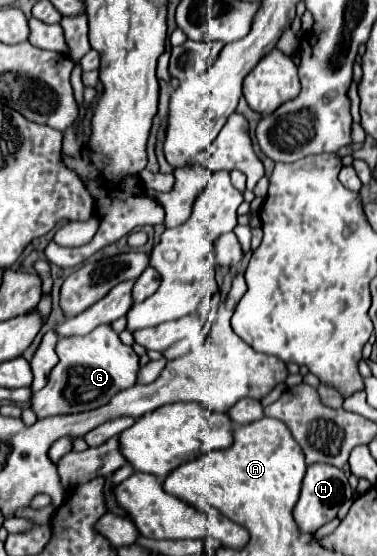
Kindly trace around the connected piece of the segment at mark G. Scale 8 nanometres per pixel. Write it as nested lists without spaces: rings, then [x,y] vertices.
[[[97,326],[87,336],[61,338],[57,342],[57,356],[59,364],[51,370],[47,386],[31,398],[31,410],[39,420],[55,414],[73,414],[99,408],[101,404],[107,404],[111,396],[137,382],[139,356],[131,346],[125,346],[119,340],[111,326]]]

